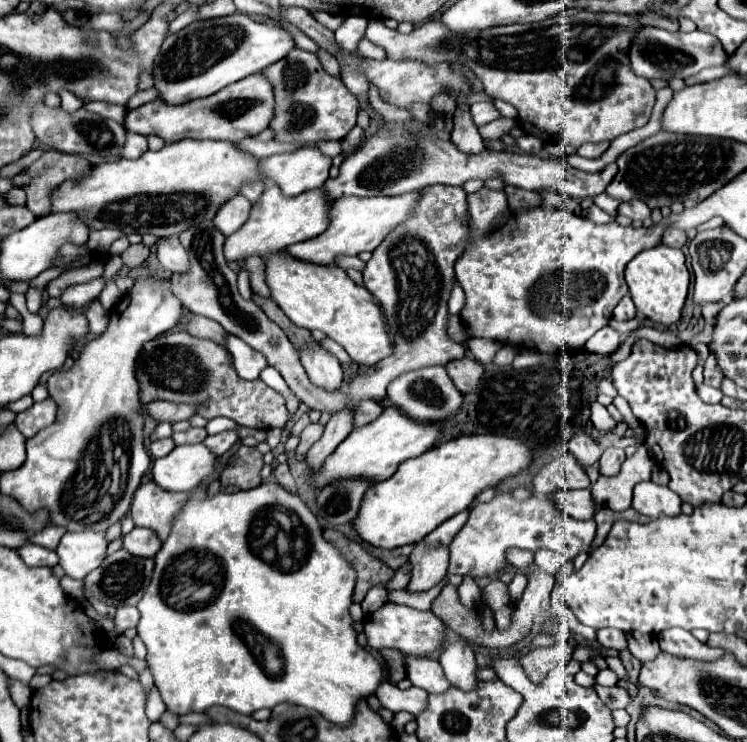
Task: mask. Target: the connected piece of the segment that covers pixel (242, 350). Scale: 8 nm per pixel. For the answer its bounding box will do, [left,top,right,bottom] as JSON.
[226,336,268,380]

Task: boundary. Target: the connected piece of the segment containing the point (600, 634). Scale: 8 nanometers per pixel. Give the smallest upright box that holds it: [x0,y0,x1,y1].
[597,627,628,651]

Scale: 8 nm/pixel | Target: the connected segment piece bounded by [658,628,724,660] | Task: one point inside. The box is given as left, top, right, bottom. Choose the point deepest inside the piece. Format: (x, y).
(677, 641)

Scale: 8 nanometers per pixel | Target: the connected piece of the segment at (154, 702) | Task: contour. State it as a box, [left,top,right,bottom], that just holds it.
[146,686,166,722]

